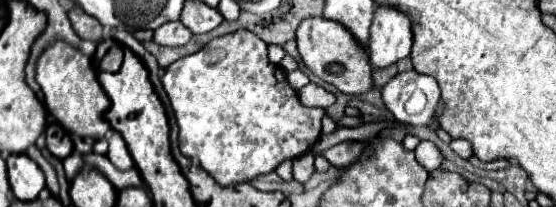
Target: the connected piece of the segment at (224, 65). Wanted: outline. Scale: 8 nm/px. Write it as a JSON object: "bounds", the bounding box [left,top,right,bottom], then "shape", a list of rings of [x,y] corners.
{"bounds":[161,31,325,185],"shape":[[[235,31],[233,35],[217,37],[217,39],[213,39],[213,43],[205,45],[201,51],[197,51],[197,53],[193,53],[193,55],[189,55],[189,57],[181,57],[179,61],[171,63],[171,65],[165,69],[165,75],[161,77],[161,83],[163,83],[165,93],[169,95],[171,107],[173,107],[175,117],[177,117],[181,153],[183,153],[185,157],[197,159],[197,161],[201,163],[201,167],[203,167],[217,183],[221,183],[221,185],[245,183],[245,181],[255,179],[257,175],[269,173],[269,171],[273,171],[281,161],[285,161],[285,159],[295,159],[295,157],[299,157],[299,155],[303,155],[303,153],[307,153],[307,151],[311,151],[313,145],[319,141],[319,135],[321,135],[321,119],[323,119],[325,111],[323,111],[323,109],[309,109],[309,107],[305,107],[305,105],[299,103],[295,89],[287,83],[285,71],[283,71],[279,65],[269,63],[265,43],[261,43],[261,39],[257,39],[257,35],[253,35],[253,33],[249,33],[249,31]]]}

